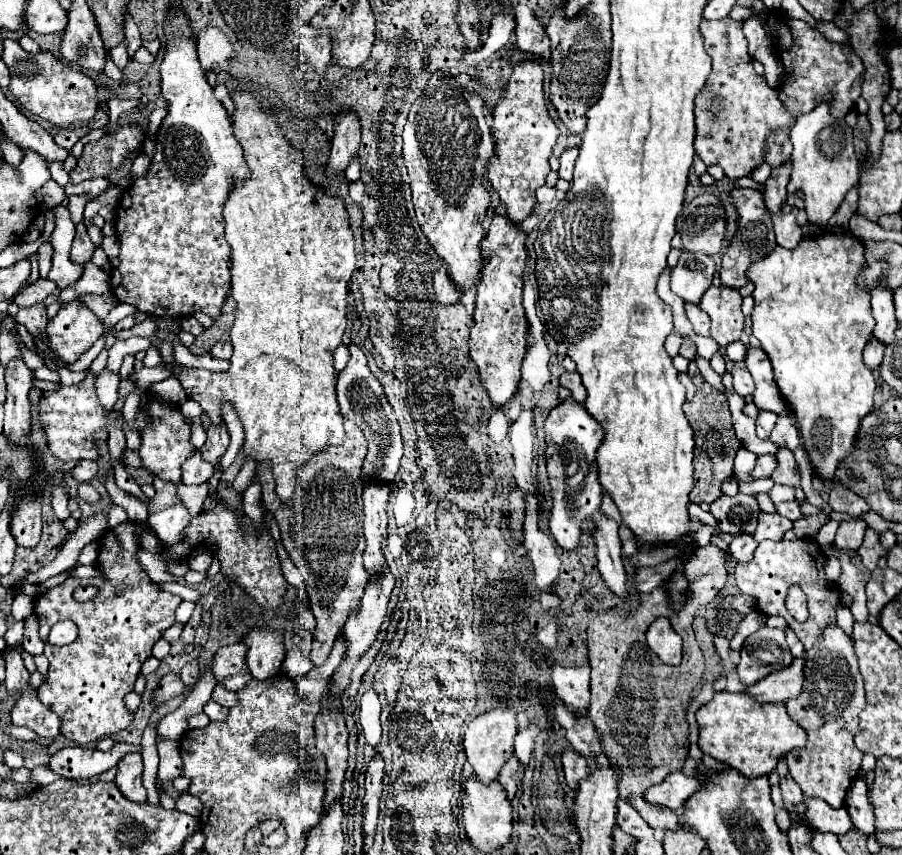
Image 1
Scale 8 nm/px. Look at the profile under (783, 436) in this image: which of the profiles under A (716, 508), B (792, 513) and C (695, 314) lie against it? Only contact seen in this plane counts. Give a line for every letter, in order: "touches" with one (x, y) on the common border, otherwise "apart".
A: apart
B: apart
C: apart

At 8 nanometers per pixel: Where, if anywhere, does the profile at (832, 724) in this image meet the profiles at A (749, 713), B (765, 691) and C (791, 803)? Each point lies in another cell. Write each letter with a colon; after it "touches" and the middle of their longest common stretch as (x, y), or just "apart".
A: touches (800, 727)
B: touches (802, 684)
C: touches (792, 776)

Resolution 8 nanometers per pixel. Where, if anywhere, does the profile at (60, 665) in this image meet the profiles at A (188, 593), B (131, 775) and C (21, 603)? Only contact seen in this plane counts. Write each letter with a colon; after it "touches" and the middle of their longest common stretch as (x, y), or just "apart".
A: touches (168, 591)
B: apart
C: touches (31, 605)

